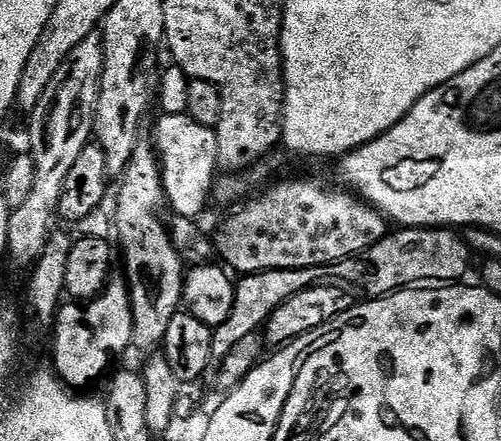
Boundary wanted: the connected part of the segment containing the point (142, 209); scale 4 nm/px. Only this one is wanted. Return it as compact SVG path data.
M139 140L120 184L122 190L118 193L118 210L113 210L112 221L116 226L116 237L118 235L118 241L122 244L120 261L126 264L124 280L130 290L134 328L132 345L142 355L150 355L157 350L154 349L157 345L159 348L165 342L168 323L172 323L183 304L184 262L178 253L175 238L168 232L168 225L158 218L162 205L164 209L167 204L166 189L162 185L160 158L149 140Z

